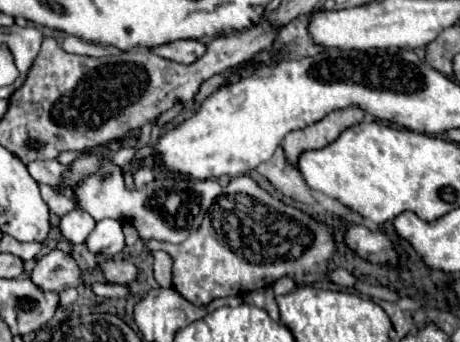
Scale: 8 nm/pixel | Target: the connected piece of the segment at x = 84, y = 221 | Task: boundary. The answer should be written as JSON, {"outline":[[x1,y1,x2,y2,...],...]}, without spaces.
{"outline":[[81,208,71,210,67,216,61,218,59,230,61,234,71,242,71,244,83,244,89,236,89,232,93,232,95,228,95,220]]}

